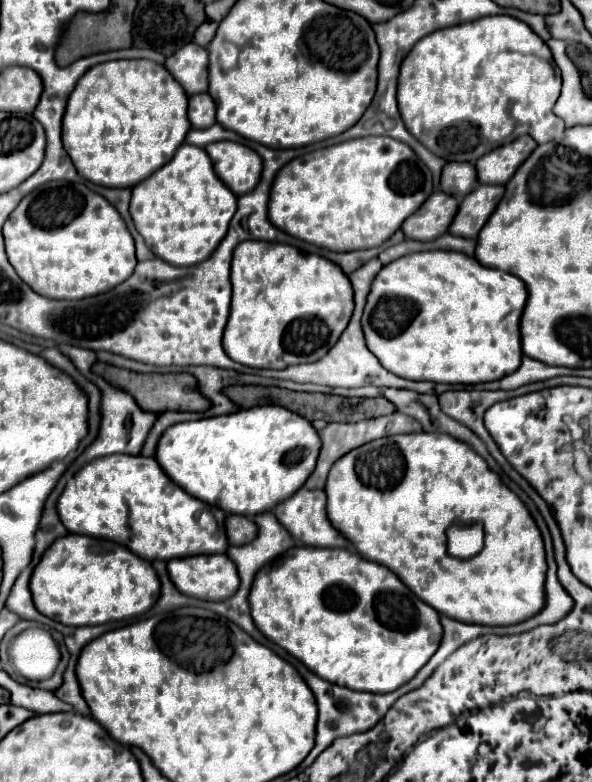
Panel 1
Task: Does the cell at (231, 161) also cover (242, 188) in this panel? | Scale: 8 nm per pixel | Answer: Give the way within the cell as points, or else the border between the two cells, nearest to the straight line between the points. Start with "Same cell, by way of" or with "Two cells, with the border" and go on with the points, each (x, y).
Same cell, by way of (222, 170), (241, 188)

